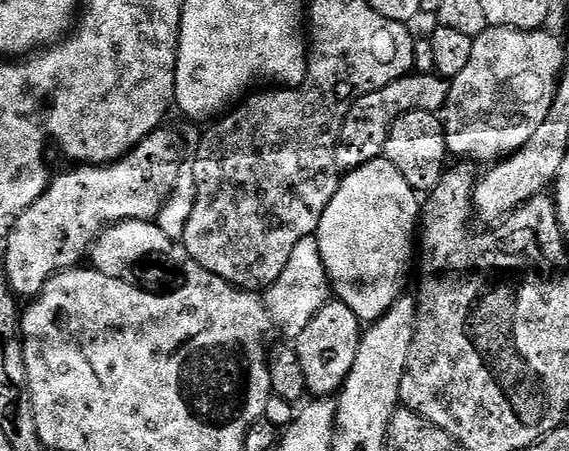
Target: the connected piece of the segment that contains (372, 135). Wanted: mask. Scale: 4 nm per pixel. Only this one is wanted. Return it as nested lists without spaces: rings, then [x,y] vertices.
[[[411,72],[405,77],[388,83],[388,87],[380,87],[380,91],[372,91],[368,95],[359,97],[351,105],[338,136],[336,167],[343,174],[347,174],[379,160],[386,152],[388,131],[400,115],[417,109],[425,113],[441,114],[449,94],[450,81],[447,78],[439,77],[434,73]]]

